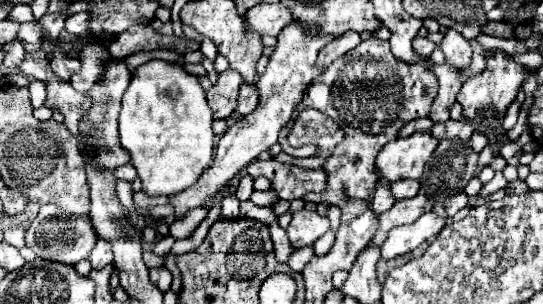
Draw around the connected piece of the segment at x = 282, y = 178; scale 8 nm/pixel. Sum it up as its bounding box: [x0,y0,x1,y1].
[246,158,326,200]

